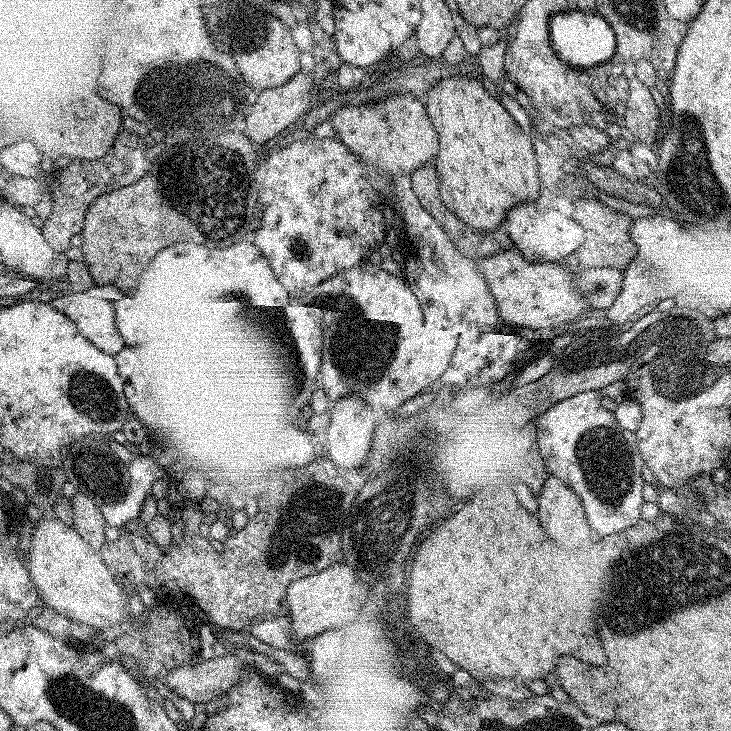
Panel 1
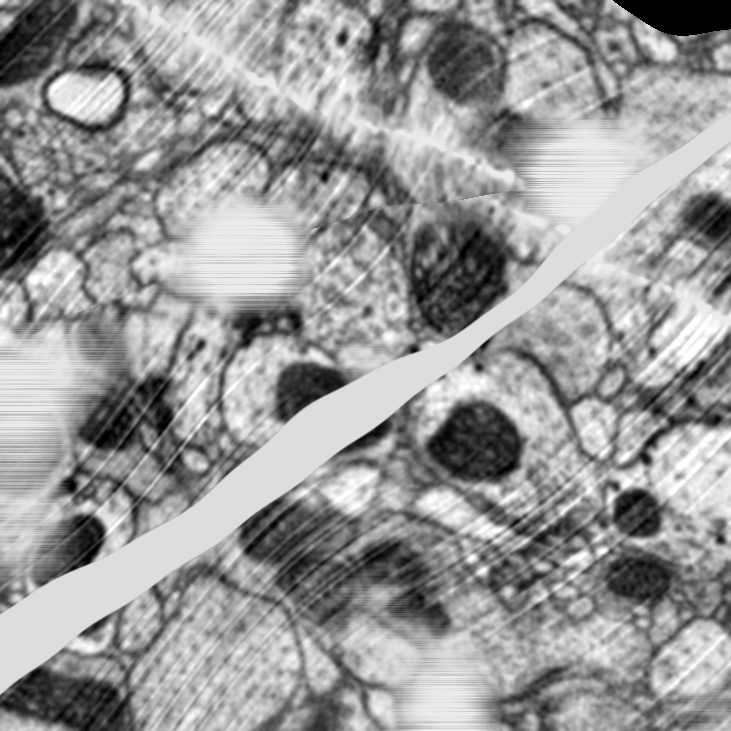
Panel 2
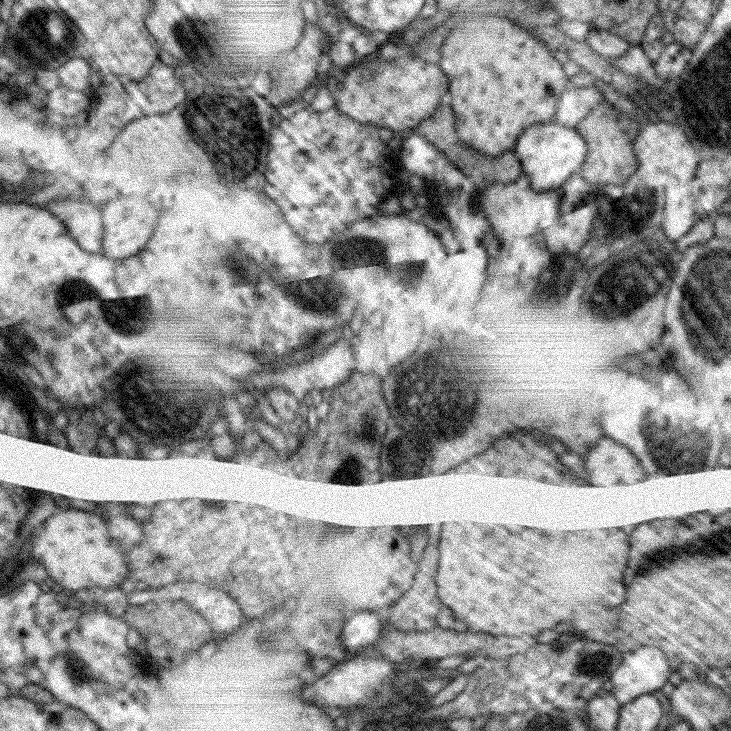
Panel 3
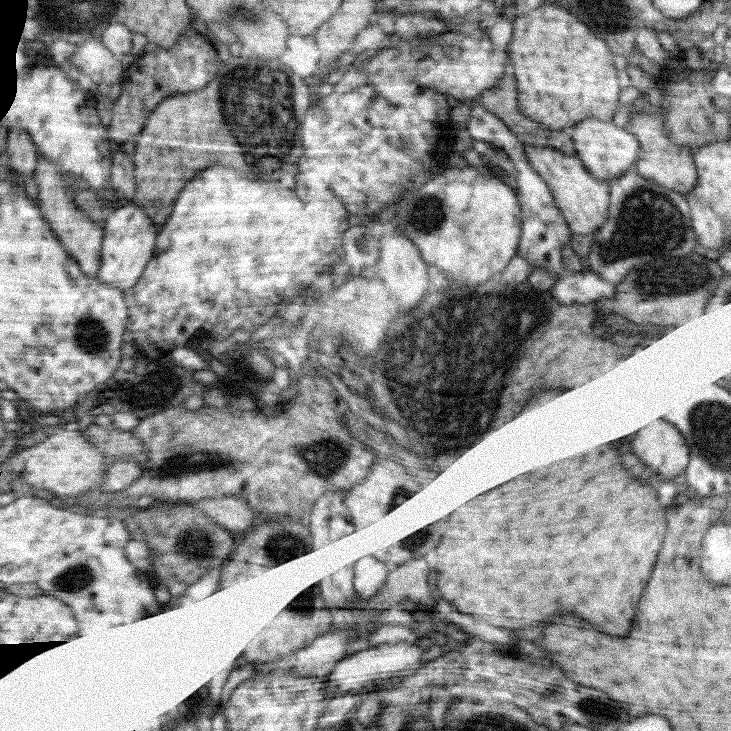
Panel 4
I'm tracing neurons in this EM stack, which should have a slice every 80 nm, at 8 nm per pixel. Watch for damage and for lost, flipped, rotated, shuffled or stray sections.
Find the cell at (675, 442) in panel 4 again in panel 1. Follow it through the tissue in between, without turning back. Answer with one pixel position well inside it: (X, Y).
(562, 513)

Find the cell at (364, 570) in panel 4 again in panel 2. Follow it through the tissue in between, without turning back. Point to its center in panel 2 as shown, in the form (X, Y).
(378, 702)

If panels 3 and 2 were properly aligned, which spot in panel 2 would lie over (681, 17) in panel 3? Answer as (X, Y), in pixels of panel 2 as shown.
(37, 153)

